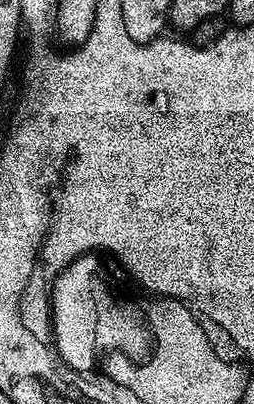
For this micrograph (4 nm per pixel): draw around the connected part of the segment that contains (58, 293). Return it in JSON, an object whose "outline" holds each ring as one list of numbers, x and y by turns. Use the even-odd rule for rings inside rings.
{"outline":[[84,254,72,261,56,277,50,294,52,299,52,344,54,343,56,349,55,356,64,365,76,372,89,371,88,369,92,368,95,363,97,366,98,363,98,357,96,361,98,349,95,343,96,311,93,299,93,291,96,288,96,281,94,281,93,277,98,269,97,259,98,257,95,254]]}

